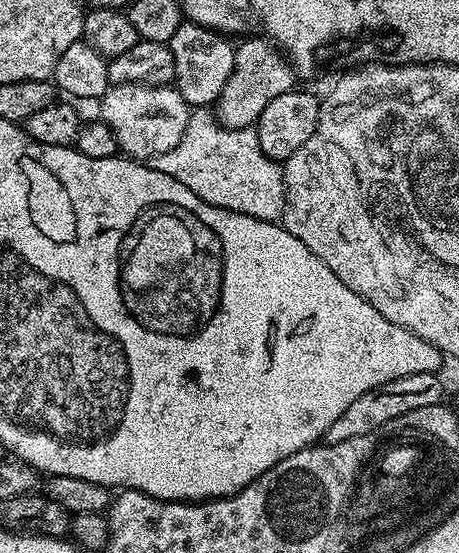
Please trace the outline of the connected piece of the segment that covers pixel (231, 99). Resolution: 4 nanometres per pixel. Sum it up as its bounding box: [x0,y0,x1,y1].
[213,37,297,129]

